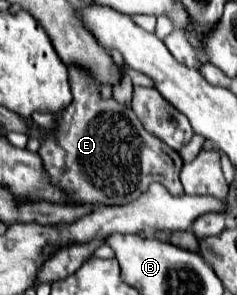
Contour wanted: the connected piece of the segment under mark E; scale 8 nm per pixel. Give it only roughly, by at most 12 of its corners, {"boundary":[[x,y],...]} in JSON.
{"boundary":[[69,67],[73,101],[39,149],[71,201],[129,203],[183,161]]}

